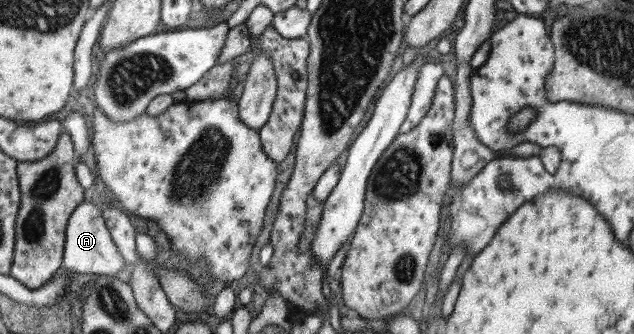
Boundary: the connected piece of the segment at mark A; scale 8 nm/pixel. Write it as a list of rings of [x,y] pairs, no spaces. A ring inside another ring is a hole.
[[[82,200],[72,212],[65,228],[65,245],[62,266],[57,272],[78,272],[118,278],[126,270],[126,259],[122,257],[116,243],[106,227],[102,210],[90,200]]]

